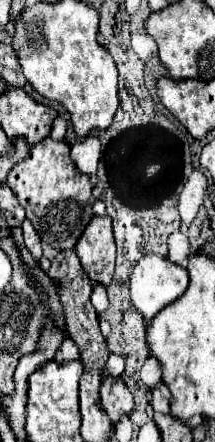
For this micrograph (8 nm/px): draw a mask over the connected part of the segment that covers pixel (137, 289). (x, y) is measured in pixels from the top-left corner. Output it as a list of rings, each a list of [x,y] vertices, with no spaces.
[[[148,254],[138,260],[134,266],[134,272],[130,276],[130,294],[134,308],[144,316],[146,322],[150,322],[164,306],[178,300],[188,288],[188,272],[176,264],[172,264],[168,258]]]

